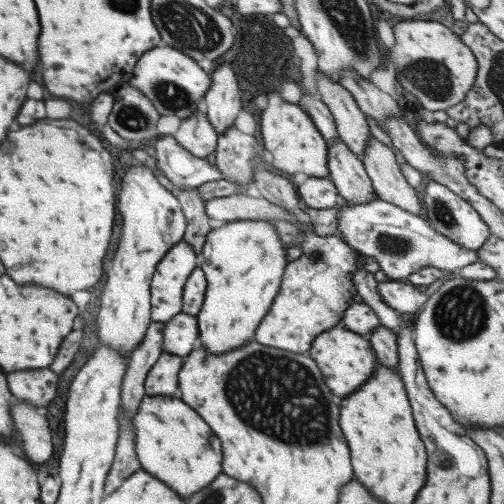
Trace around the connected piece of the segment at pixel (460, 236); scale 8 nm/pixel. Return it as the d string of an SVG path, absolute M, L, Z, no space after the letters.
M427 178L423 192L425 192L423 204L425 204L426 210L422 213L422 216L429 222L435 232L455 241L455 243L465 247L467 250L474 251L489 238L488 226L481 220L478 212L475 212L475 209L470 204L467 204L467 201L451 192L449 188L445 188L443 184Z

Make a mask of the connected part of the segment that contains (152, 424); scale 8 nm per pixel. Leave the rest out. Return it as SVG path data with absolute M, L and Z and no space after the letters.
M147 396L132 418L135 442L134 452L140 470L167 484L177 496L187 500L189 496L211 484L211 480L222 474L222 451L219 440L209 426L197 416L193 408L179 400L179 396Z

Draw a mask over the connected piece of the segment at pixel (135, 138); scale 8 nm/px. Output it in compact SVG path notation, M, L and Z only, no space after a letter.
M125 83L112 93L114 102L106 124L117 133L117 136L132 142L133 147L141 140L151 140L159 136L156 124L160 114L141 91Z

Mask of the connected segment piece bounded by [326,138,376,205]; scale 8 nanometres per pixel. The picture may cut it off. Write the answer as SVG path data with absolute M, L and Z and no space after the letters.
M335 138L327 148L328 178L337 188L337 194L351 205L365 204L376 198L371 181L364 171L361 158Z

